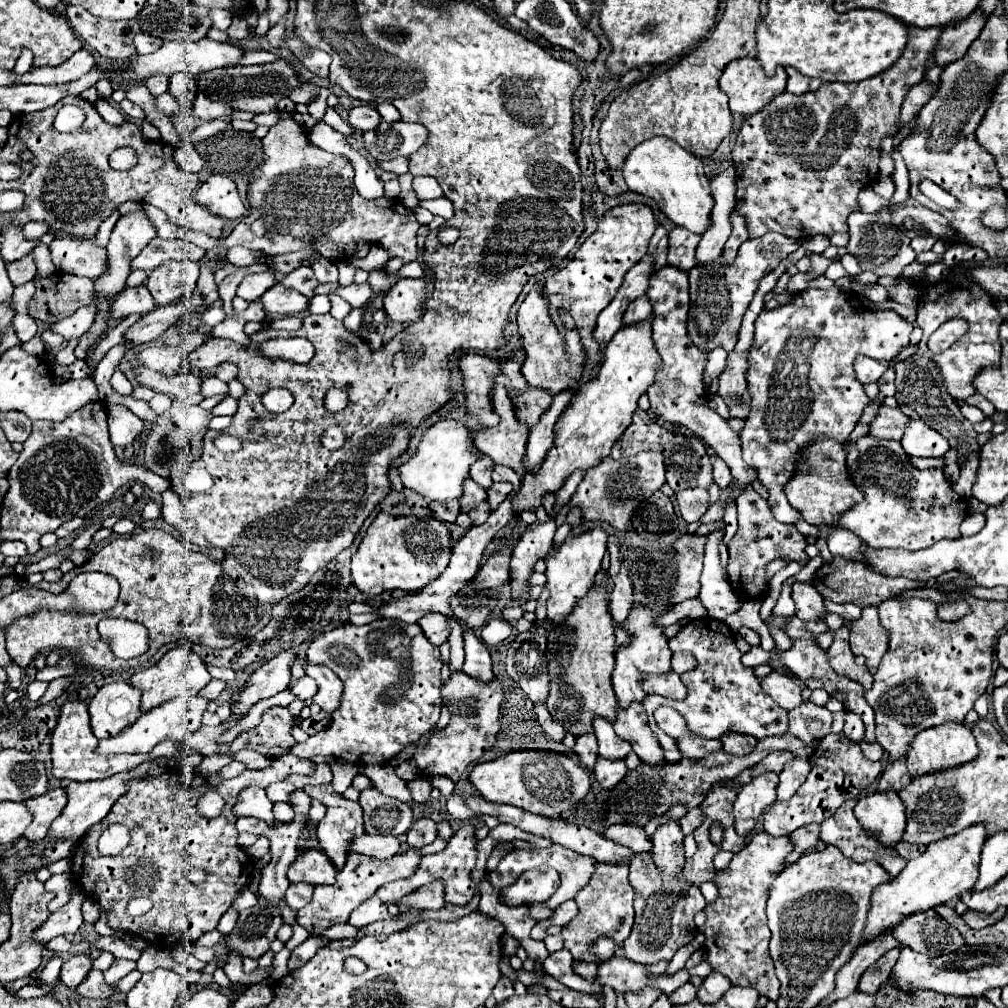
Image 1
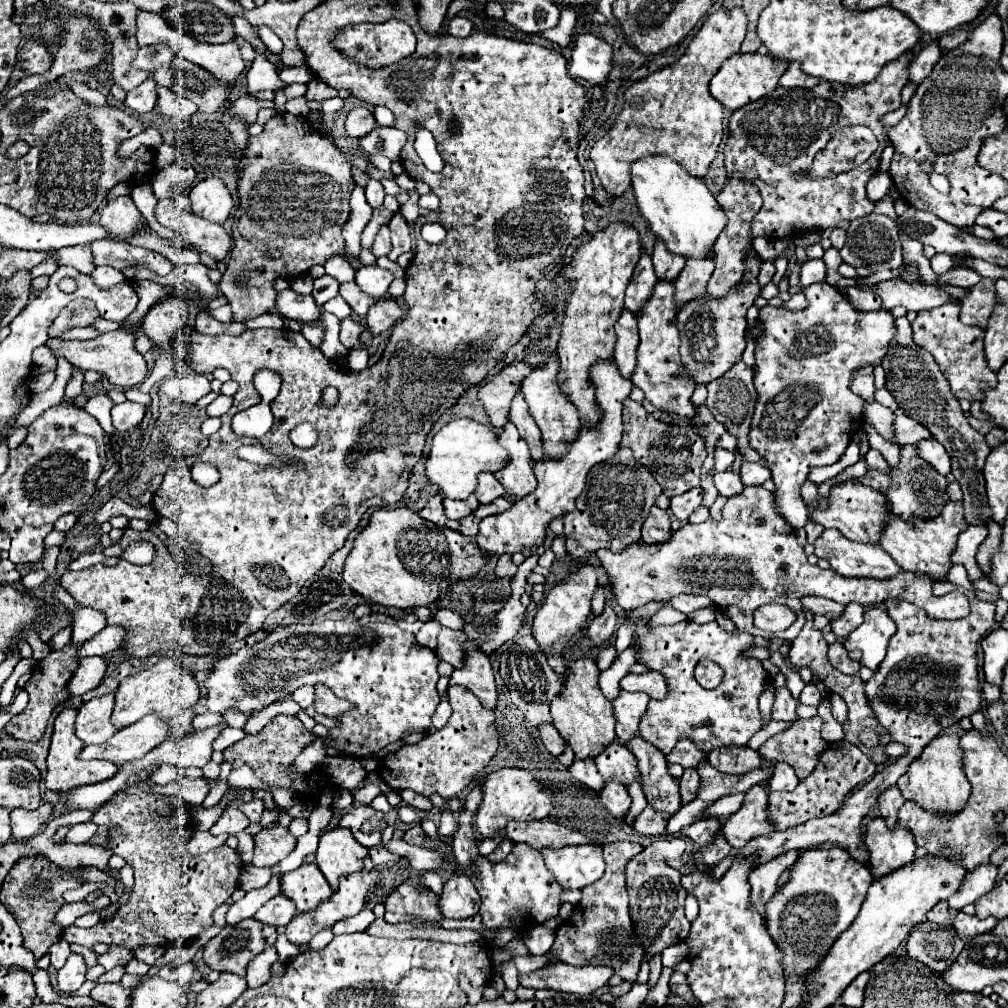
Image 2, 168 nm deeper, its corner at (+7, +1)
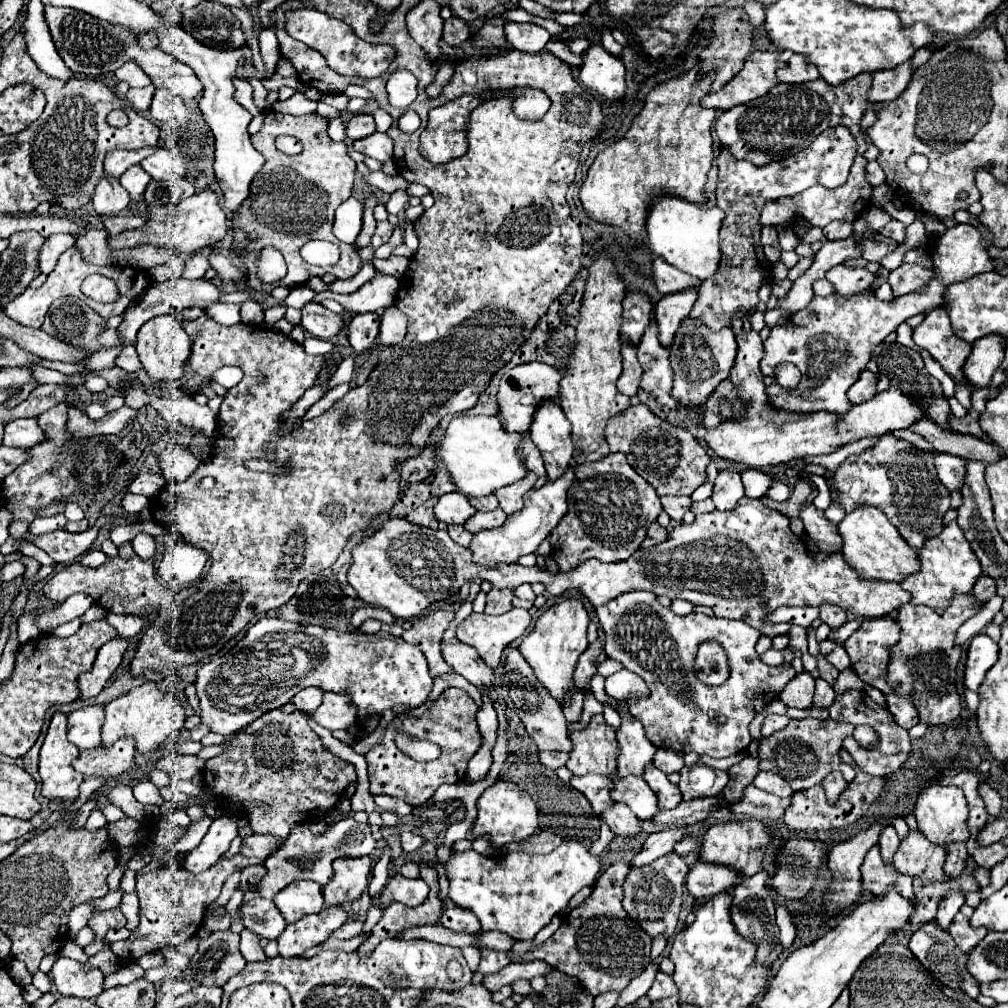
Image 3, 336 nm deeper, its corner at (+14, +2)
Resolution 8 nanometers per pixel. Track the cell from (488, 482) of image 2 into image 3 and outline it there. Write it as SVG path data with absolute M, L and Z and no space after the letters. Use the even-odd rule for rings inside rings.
M487 495L487 497L469 497L469 503L477 509L477 511L493 511L499 507L499 501L495 495Z

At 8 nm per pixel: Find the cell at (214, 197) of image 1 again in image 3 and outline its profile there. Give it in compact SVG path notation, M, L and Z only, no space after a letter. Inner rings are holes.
M205 189L197 195L191 195L189 199L183 199L177 205L177 211L173 211L173 215L169 217L167 229L171 235L171 249L191 253L193 249L211 247L221 241L227 235L227 217L219 205L219 197L211 189Z

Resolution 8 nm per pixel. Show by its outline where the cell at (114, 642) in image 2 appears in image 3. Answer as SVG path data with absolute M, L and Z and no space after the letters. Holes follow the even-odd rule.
M107 613L107 621L117 629L121 637L135 637L145 623L141 615L117 615L117 613Z

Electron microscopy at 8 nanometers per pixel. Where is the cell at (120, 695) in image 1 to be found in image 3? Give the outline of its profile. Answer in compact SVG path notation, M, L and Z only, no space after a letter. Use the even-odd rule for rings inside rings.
M83 707L73 711L69 717L69 741L79 749L95 749L101 745L101 725L105 719L103 707Z

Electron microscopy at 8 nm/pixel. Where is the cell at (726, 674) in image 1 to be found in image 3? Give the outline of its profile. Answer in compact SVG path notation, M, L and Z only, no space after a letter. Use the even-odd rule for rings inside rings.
M629 591L623 593L615 599L611 599L605 605L595 607L597 619L603 627L605 633L605 645L603 651L609 659L619 661L625 669L631 673L639 675L647 687L649 687L649 697L645 699L629 699L627 709L633 717L637 717L643 727L647 737L655 747L663 749L673 749L679 753L697 753L697 755L709 755L709 757L731 757L737 753L743 753L749 743L749 723L757 713L763 713L763 709L779 697L779 693L785 689L785 685L797 675L795 667L791 663L783 663L779 667L769 667L765 665L759 655L755 653L755 643L761 637L761 633L741 621L733 619L717 619L717 617L707 617L701 613L689 613L685 617L675 615L669 607L663 607L657 597L649 591ZM709 639L717 639L727 655L729 655L729 665L731 665L731 677L717 687L709 687L701 683L695 677L693 663L697 657L697 647Z

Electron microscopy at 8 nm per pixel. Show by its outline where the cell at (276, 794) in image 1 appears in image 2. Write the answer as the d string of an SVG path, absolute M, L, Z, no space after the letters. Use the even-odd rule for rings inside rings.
M322 620L312 624L290 624L288 628L274 628L268 638L252 648L238 650L228 658L222 658L214 664L210 678L204 682L208 690L208 710L214 714L222 714L224 710L236 706L242 712L250 712L254 708L262 708L270 702L284 700L286 694L296 690L296 684L326 684L338 698L346 698L354 704L352 710L340 714L336 718L338 726L328 730L330 742L322 736L316 736L314 742L306 744L298 754L296 762L290 768L290 776L308 776L314 768L320 768L326 756L350 756L350 758L366 758L374 756L380 748L390 742L400 740L406 734L428 732L432 726L432 714L440 702L436 692L438 670L436 654L420 644L414 644L412 636L406 636L406 630L400 630L396 624L368 624L360 626L356 620L352 622L334 622Z

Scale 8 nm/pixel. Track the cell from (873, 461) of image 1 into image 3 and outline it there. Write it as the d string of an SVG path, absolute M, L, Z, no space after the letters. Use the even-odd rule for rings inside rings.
M957 521L949 523L937 539L931 539L919 551L919 561L921 561L921 571L917 575L911 575L909 579L901 581L901 587L907 593L911 593L911 603L913 605L927 605L939 615L943 615L943 611L949 607L949 603L955 595L971 593L973 585L981 577L979 559L973 553L971 545L967 543L967 539L965 539L961 527L957 525Z

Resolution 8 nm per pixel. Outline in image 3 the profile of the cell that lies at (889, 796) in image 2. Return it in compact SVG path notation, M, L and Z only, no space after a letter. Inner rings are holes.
M887 825L885 831L879 837L879 851L881 851L885 863L891 863L893 861L893 855L899 849L899 843L901 843L901 839L897 837L895 827L893 825Z

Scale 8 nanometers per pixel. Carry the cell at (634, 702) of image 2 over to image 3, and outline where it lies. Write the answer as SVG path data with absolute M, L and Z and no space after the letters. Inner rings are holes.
M621 703L621 719L623 725L617 731L617 743L621 749L619 755L619 765L617 765L617 777L627 777L627 775L643 775L645 765L653 761L653 755L657 747L647 739L645 729L639 719L631 719L625 703Z

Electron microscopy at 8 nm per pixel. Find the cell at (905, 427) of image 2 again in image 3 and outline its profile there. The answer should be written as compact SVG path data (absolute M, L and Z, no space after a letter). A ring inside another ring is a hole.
M923 419L921 423L917 423L917 427L911 427L911 431L923 435L929 443L937 445L939 451L957 455L961 459L983 461L985 465L991 465L993 461L999 461L999 459L1005 457L995 445L991 445L987 441L981 441L973 435L947 431L941 425L937 427L937 423L933 423L931 419Z

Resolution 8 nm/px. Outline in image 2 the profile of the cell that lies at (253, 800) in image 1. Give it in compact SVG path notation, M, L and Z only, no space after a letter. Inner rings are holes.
M234 800L234 802L230 802L230 804L224 808L220 820L210 828L210 832L212 832L212 834L222 834L222 832L236 834L236 832L244 830L244 828L250 824L250 820L248 820L246 814L240 810L242 804L244 804L244 800Z

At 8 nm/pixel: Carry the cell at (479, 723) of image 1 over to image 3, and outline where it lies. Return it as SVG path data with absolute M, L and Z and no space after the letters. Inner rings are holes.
M447 689L439 695L439 699L421 715L421 717L407 717L407 715L397 715L385 729L385 735L379 745L371 747L365 753L367 759L367 771L369 771L369 791L371 795L391 795L397 799L403 799L411 807L423 805L439 785L443 783L459 783L465 777L467 763L469 759L477 753L481 737L477 729L477 705L475 701L461 689ZM397 731L405 735L413 735L417 739L429 739L441 747L441 755L437 761L427 761L427 763L417 763L411 757L403 755L397 751L393 737Z

